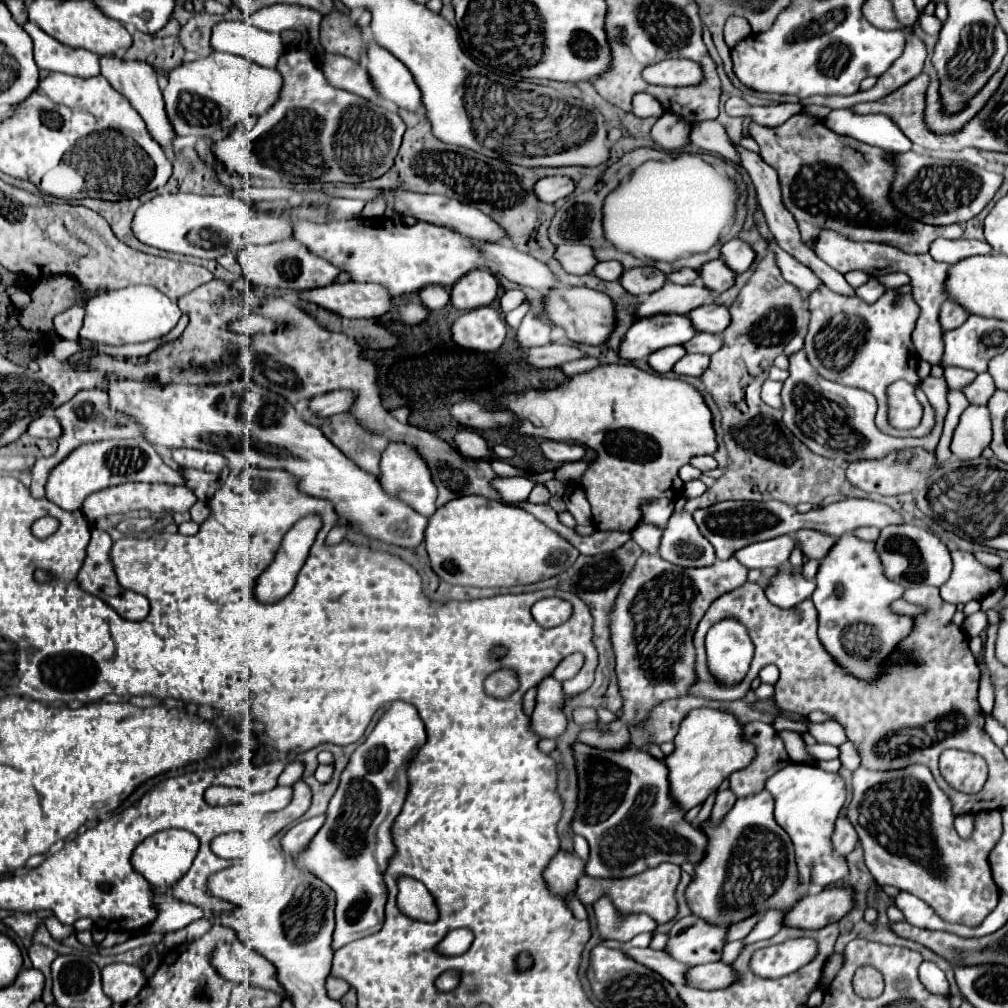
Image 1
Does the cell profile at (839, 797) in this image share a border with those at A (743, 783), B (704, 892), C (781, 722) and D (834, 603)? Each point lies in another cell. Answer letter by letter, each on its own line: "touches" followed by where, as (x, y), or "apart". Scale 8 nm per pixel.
A: touches (775, 773)
B: touches (788, 837)
C: apart
D: apart

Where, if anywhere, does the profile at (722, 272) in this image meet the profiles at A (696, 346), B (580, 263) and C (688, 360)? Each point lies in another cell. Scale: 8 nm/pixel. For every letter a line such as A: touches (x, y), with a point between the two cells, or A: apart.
A: apart
B: apart
C: apart

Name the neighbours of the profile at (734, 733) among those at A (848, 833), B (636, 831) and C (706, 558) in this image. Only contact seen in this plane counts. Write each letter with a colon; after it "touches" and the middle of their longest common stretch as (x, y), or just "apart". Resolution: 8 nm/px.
A: apart
B: touches (668, 788)
C: apart

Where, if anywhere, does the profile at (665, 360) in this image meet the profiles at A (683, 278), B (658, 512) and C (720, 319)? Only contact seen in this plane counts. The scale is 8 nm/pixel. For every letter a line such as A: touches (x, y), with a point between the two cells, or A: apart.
A: apart
B: apart
C: apart

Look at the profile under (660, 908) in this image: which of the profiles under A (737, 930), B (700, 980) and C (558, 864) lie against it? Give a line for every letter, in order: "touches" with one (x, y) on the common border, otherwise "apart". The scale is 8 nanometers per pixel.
A: apart
B: apart
C: touches (576, 883)

